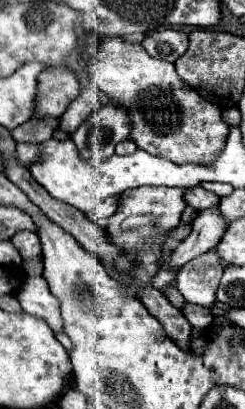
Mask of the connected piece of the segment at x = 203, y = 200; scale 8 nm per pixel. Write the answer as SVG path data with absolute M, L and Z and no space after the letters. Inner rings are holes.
M193 187L187 195L185 195L187 203L195 209L211 209L211 207L217 207L221 197L215 195L213 191L207 191L203 187Z

